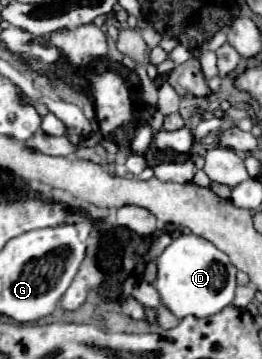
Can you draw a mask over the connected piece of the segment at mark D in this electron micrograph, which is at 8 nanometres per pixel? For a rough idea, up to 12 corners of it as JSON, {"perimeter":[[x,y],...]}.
{"perimeter":[[182,234],[156,260],[162,304],[180,320],[234,300],[222,250]]}

